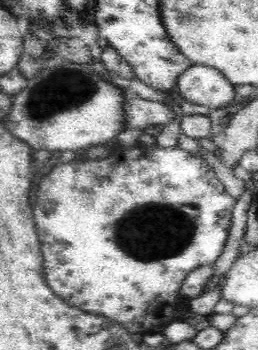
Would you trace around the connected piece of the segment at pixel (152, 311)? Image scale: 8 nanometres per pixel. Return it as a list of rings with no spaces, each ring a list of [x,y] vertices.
[[[139,145],[128,149],[116,148],[120,152],[110,154],[110,158],[88,160],[83,163],[59,162],[48,174],[38,177],[32,191],[31,208],[41,246],[42,268],[46,272],[46,284],[50,291],[64,300],[66,305],[80,308],[80,311],[90,315],[100,315],[102,318],[112,320],[131,334],[162,333],[170,324],[177,322],[176,316],[184,310],[180,306],[180,286],[183,286],[188,272],[204,265],[214,264],[222,254],[231,226],[232,209],[237,200],[228,194],[224,185],[216,177],[214,169],[202,157],[192,156],[179,146],[174,149],[165,149],[157,145],[152,148]]]

